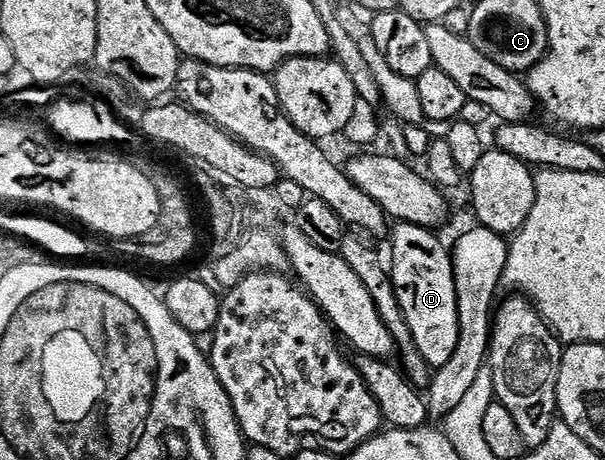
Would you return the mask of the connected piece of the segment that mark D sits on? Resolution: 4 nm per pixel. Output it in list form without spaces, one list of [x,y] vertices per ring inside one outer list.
[[[398,222],[393,225],[392,236],[393,232],[390,260],[388,256],[390,280],[416,346],[431,369],[437,370],[452,358],[460,341],[460,314],[457,313],[452,252],[434,237],[435,233],[429,228]]]

